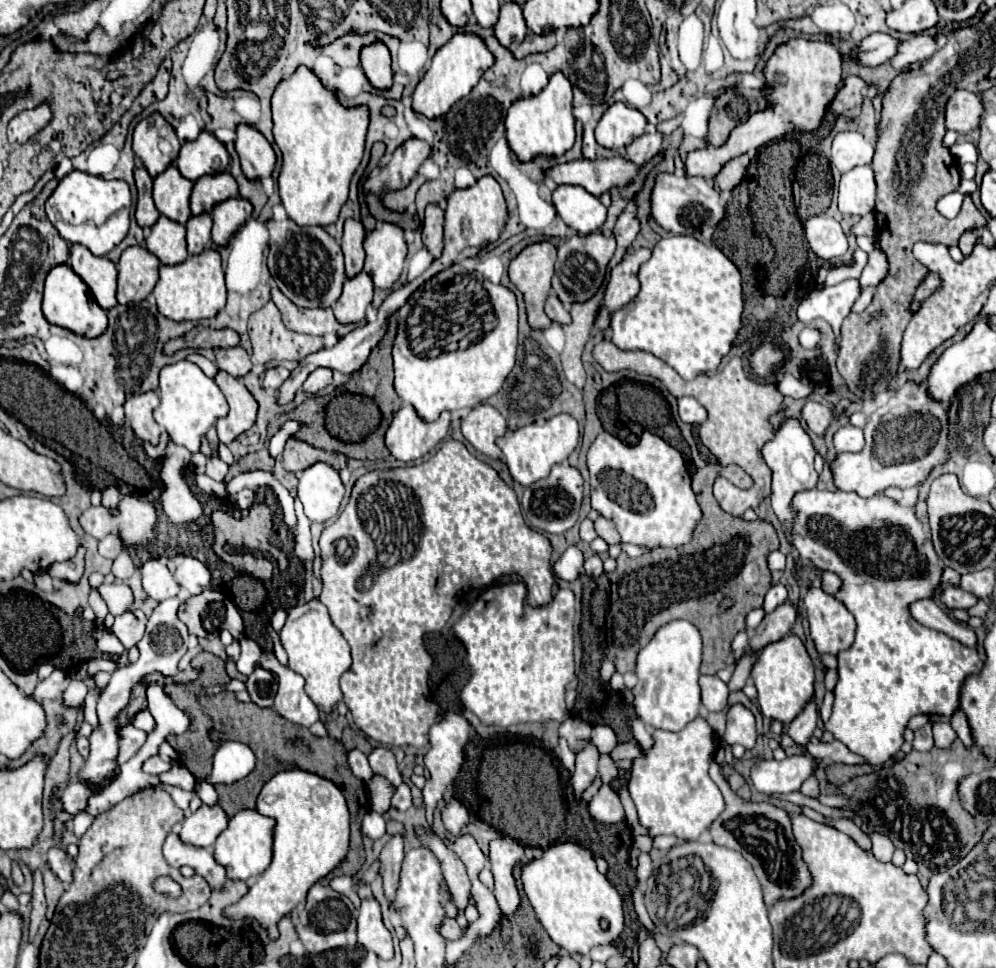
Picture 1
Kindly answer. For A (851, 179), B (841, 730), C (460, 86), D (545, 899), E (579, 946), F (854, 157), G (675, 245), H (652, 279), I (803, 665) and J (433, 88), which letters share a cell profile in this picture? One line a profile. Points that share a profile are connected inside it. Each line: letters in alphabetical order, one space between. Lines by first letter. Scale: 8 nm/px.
A
B
C J
D E
F
G H
I

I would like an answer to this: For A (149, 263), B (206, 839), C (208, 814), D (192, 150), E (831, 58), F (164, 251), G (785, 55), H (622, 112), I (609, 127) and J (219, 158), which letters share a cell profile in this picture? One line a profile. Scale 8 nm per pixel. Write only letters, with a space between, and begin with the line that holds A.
A
B C
D J
E G
F
H I

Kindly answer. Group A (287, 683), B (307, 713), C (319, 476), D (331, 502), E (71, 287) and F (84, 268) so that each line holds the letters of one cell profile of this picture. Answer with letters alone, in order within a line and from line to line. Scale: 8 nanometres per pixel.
A B
C D
E
F

